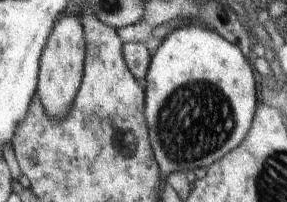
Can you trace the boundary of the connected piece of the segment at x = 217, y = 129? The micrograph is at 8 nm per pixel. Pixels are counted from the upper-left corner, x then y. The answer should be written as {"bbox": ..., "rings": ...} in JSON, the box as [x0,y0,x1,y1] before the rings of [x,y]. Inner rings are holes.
{"bbox":[146,26,260,178],"rings":[[[206,26],[174,29],[153,56],[146,80],[152,146],[164,166],[164,178],[178,170],[216,164],[252,130],[260,102],[254,68],[242,48],[216,30]]]}

